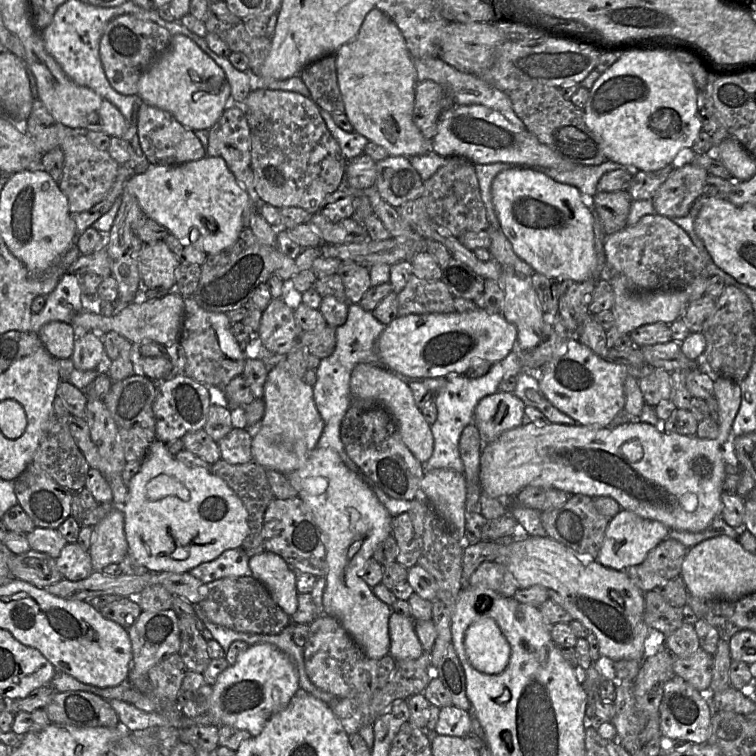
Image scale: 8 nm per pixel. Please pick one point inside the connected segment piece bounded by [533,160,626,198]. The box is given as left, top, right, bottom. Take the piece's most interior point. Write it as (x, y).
(584, 177)

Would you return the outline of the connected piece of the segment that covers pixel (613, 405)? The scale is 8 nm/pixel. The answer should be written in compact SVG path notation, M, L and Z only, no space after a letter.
M570 336L567 342L559 347L557 354L542 367L539 384L543 394L553 406L573 418L580 425L607 427L614 417L624 410L624 383L627 377L633 376L641 379L654 369L648 364L643 368L633 368L610 362L597 356L591 349L580 343L576 337Z

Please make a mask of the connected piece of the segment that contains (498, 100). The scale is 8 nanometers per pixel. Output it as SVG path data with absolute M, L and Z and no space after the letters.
M413 58L417 74L417 81L434 81L453 95L456 105L483 105L501 113L509 122L520 129L526 129L523 121L516 115L512 108L508 93L505 93L488 82L482 80L479 76L461 72L448 65L440 58Z

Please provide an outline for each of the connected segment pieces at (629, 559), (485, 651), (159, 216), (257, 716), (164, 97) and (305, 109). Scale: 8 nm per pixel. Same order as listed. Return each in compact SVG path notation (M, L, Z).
M621 509L609 521L602 546L595 561L604 567L625 571L630 566L642 563L647 554L666 539L670 531L667 526L660 522L645 519L631 511Z
M482 617L465 631L464 648L469 663L485 674L499 674L508 664L510 645L496 621Z
M206 155L205 157L201 159L190 161L187 163L179 164L179 165L156 165L156 164L150 165L149 168L144 173L133 174L127 180L127 189L132 194L134 194L134 196L136 197L139 203L140 208L142 209L142 211L147 217L155 220L157 223L167 228L168 232L173 234L184 245L192 245L196 249L205 252L207 255L217 254L235 243L241 230L244 229L243 227L243 213L244 212L245 214L249 214L249 218L251 220L249 229L252 230L253 234L257 237L257 239L263 244L277 248L276 228L273 228L265 220L265 218L257 211L256 206L254 206L254 204L252 203L248 192L237 181L234 174L228 168L225 160L221 157L212 157L212 156Z
M271 643L250 645L246 651L238 655L235 664L228 666L219 674L212 686L208 712L214 715L221 725L230 725L257 736L273 715L287 707L299 688L297 669L287 654Z
M173 35L169 47L143 71L138 81L138 98L168 112L186 128L209 130L231 103L231 89L225 72L194 41Z
M256 89L243 102L251 133L251 167L255 190L264 202L277 208L294 206L310 214L319 212L324 200L345 180L347 161L321 116L321 108L310 98L282 90Z

